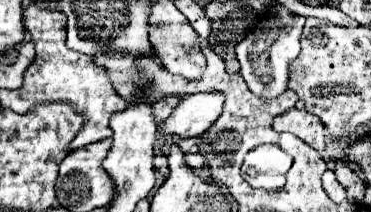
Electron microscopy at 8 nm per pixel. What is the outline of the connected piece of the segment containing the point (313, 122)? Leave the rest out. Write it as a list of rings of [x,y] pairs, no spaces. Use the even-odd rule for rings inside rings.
[[[289,109],[283,115],[279,115],[273,121],[273,127],[277,131],[289,131],[293,135],[297,135],[299,139],[307,141],[317,151],[325,148],[325,140],[323,136],[323,124],[317,115],[311,115],[305,109]]]

